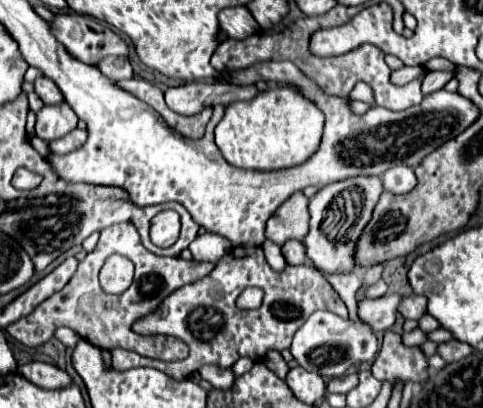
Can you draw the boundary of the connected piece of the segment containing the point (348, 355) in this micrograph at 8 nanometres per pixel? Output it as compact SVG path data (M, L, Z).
M315 311L295 333L289 351L303 369L315 371L321 377L341 377L349 367L363 361L373 361L379 351L379 343L373 329L359 319L341 319L329 311Z

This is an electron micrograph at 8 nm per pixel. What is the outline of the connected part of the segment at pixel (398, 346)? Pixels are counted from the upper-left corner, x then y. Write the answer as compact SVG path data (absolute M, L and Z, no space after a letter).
M387 331L378 355L372 365L372 373L379 381L395 379L423 383L427 379L427 357L419 347L405 347L401 335Z

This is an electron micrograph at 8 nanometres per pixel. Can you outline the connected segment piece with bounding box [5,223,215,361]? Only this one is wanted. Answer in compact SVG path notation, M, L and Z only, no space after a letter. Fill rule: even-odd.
M117 223L117 225L111 225L101 231L97 247L91 253L87 253L87 257L79 263L75 275L69 279L69 283L59 293L53 293L53 297L45 299L45 303L41 303L37 309L33 309L33 313L7 325L5 331L25 347L39 347L53 337L57 327L69 327L79 337L87 339L89 343L93 343L105 351L121 347L121 349L135 351L135 353L151 357L151 359L179 361L189 355L189 347L183 345L181 339L165 337L165 335L141 337L131 331L131 325L145 313L151 313L153 309L157 309L159 303L175 289L209 275L213 271L213 267L215 267L213 263L201 263L195 259L185 261L181 257L173 259L173 257L153 255L151 251L147 251L141 245L139 233L137 233L137 229L133 229L133 225ZM113 253L125 255L135 263L133 285L129 289L125 289L121 295L109 295L99 285L99 269L103 267L105 259Z

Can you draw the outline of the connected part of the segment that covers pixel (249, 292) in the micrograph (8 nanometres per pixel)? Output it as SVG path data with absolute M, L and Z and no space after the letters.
M256 287L246 288L237 298L237 306L240 309L259 308L261 303L258 302L262 302L262 295L262 290L256 289Z

